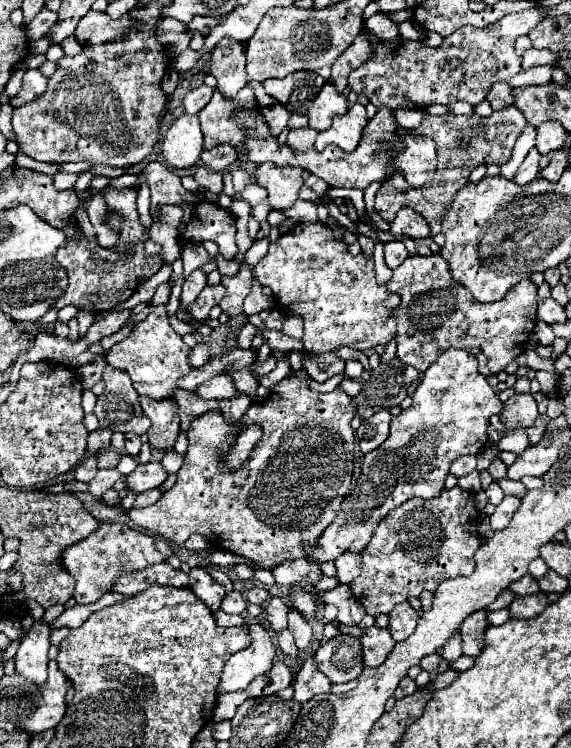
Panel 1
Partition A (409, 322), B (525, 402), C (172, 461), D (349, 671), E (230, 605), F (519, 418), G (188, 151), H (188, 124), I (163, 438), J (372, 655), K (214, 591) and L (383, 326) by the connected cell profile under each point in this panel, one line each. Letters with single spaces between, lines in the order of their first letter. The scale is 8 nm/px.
A
B F
C
D
E
G H
I
J
K
L

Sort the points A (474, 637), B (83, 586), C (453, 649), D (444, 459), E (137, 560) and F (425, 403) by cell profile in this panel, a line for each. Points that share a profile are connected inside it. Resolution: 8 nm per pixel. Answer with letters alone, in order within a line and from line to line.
A
B E
C
D F

